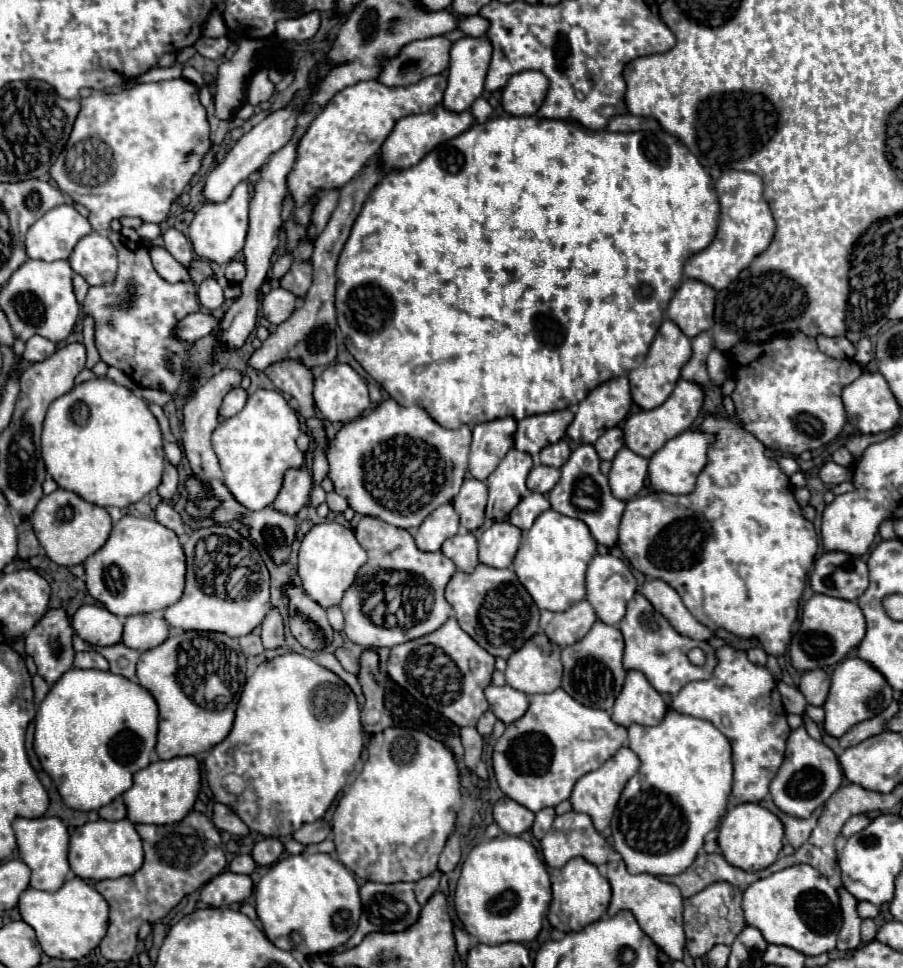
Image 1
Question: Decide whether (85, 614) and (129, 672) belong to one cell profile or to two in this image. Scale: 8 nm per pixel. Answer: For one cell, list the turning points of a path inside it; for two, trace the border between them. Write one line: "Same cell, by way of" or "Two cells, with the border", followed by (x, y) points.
Two cells, with the border (95, 648), (114, 646), (115, 644), (121, 643)

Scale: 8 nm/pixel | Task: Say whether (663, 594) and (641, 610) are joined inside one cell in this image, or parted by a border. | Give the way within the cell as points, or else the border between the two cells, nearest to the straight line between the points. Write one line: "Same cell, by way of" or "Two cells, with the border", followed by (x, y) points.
Two cells, with the border (638, 591), (644, 594), (645, 598), (649, 599), (649, 602), (652, 602), (653, 608), (660, 612), (679, 634), (695, 639)

